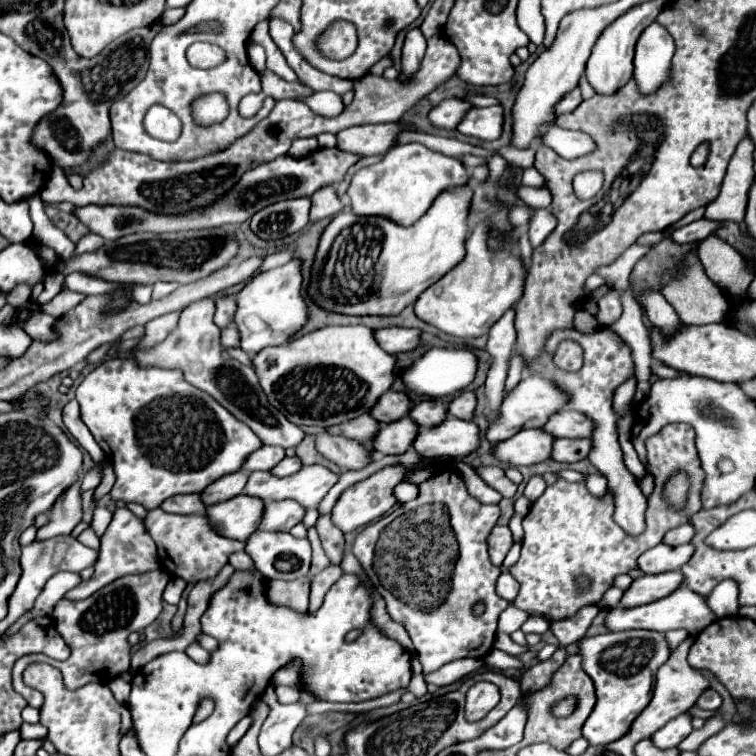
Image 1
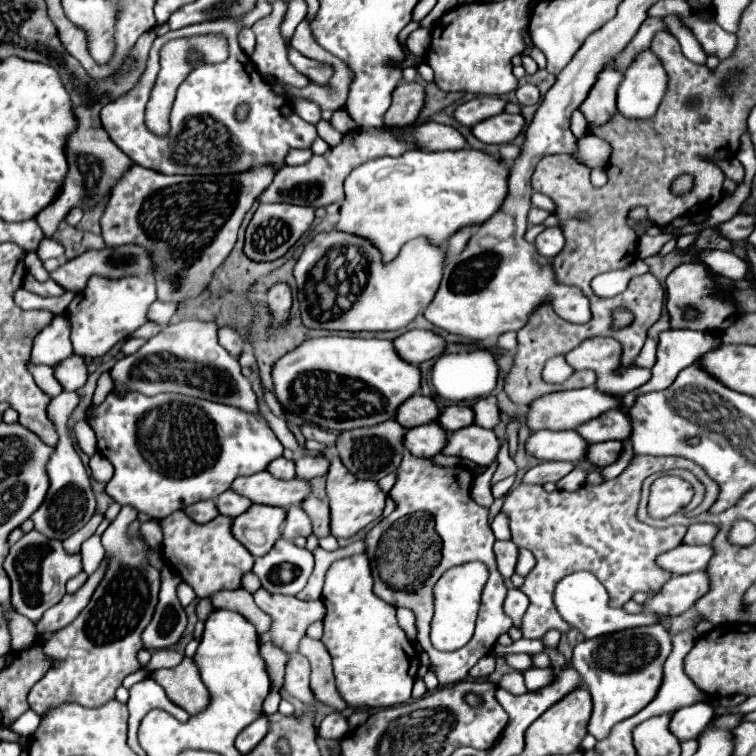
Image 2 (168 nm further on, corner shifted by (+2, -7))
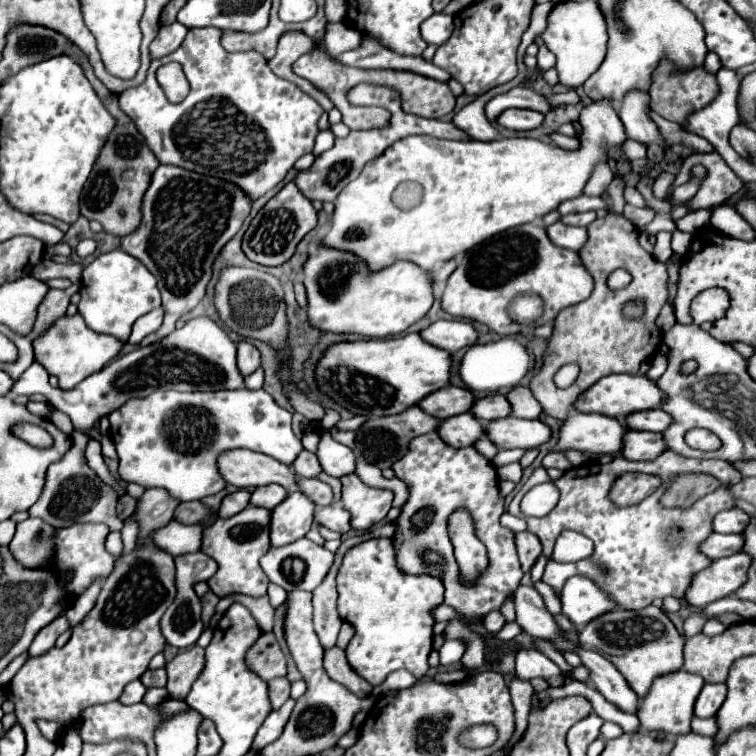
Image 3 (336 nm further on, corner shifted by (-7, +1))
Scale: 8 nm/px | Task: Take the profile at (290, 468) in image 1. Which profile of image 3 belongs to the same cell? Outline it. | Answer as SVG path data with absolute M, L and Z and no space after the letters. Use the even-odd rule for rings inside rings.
M326 410L326 416L320 422L322 438L320 438L320 444L316 450L316 456L318 456L318 462L322 464L322 470L330 476L336 476L336 478L352 474L356 470L354 452L350 448L346 448L344 444L334 442L334 438L330 436L330 426L334 426L338 420L340 420L338 412Z

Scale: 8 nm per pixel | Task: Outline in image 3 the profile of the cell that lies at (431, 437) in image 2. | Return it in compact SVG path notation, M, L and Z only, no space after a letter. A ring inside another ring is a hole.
M466 412L442 420L442 424L438 426L438 434L442 436L442 440L446 440L446 444L464 448L472 446L484 434L484 424L480 424L470 412Z

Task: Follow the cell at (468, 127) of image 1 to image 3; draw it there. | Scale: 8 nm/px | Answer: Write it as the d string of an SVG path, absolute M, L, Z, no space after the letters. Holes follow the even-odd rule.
M510 108L506 112L502 112L498 116L498 124L510 130L532 130L538 128L544 120L542 112L534 112L534 110L518 110L518 108Z

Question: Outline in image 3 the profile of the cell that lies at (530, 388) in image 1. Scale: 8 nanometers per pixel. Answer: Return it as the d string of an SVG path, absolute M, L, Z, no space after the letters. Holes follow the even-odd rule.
M614 374L614 376L604 376L602 380L598 380L598 384L590 386L590 390L582 392L582 396L578 396L578 404L574 404L574 410L576 412L602 412L606 416L616 416L618 420L622 420L624 416L632 412L656 408L660 406L662 400L664 400L664 392L656 386L656 382L648 380L646 376Z

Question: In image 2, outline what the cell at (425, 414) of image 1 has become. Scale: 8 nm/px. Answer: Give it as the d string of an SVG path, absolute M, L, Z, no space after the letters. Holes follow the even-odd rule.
M449 406L441 412L439 420L437 420L445 430L455 432L459 428L465 428L461 424L473 424L475 422L475 412L471 406Z

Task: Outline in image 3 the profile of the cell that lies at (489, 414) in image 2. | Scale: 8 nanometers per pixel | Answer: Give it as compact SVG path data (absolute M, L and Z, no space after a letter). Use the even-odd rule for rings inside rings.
M516 386L512 388L506 398L510 400L510 416L516 416L516 418L538 418L540 412L542 412L542 406L538 404L538 400L532 396L532 392L526 388L526 386Z

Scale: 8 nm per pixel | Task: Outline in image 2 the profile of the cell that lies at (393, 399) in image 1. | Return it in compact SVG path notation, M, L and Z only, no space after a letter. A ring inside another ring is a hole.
M417 394L417 396L411 396L407 404L401 404L401 408L397 408L395 420L399 420L403 428L415 428L437 420L439 414L441 414L441 408L435 402L435 398Z

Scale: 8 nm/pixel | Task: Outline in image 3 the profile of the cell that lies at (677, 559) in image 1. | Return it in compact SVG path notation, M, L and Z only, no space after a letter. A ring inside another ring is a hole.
M710 534L698 546L698 550L706 558L716 560L716 558L724 558L724 556L732 556L732 554L740 552L742 544L744 544L744 536L742 534Z

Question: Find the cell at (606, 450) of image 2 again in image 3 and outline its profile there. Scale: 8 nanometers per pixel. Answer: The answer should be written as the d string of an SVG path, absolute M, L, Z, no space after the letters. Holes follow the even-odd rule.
M630 430L630 432L626 432L626 440L624 440L620 454L628 460L652 460L664 450L666 450L666 446L662 442L662 434L658 436L654 432Z

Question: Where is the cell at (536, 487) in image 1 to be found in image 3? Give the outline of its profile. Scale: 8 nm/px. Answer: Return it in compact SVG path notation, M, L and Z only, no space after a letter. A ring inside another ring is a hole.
M548 452L544 456L544 460L542 460L542 466L544 468L558 468L558 470L564 472L564 470L570 468L570 462L568 462L568 458L566 458L564 452Z

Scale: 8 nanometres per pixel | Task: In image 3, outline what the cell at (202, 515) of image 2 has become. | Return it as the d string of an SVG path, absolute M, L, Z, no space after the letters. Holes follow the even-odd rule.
M238 490L238 492L232 492L232 494L224 496L222 502L220 502L218 516L220 518L230 518L230 516L238 514L240 510L244 510L248 506L248 498L250 498L248 490Z

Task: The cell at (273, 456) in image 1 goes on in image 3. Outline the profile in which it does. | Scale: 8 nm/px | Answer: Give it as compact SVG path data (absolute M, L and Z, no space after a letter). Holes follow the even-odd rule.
M302 450L302 452L296 456L296 460L294 460L292 466L294 466L294 472L296 472L298 476L306 476L306 478L314 478L318 472L322 472L316 454L312 454L312 452L308 452L308 450Z

